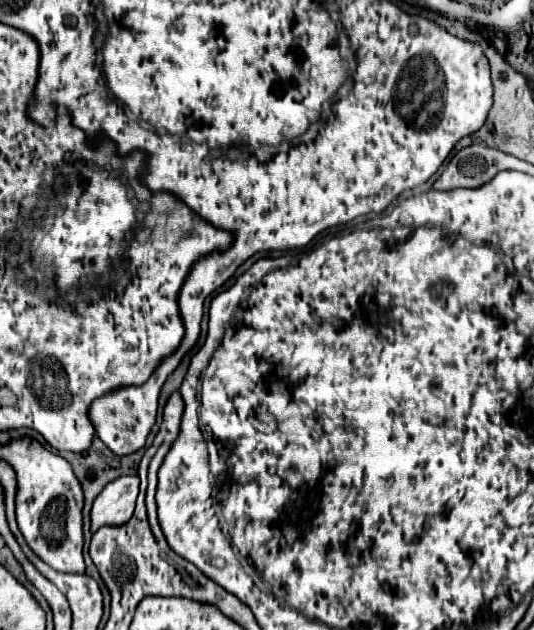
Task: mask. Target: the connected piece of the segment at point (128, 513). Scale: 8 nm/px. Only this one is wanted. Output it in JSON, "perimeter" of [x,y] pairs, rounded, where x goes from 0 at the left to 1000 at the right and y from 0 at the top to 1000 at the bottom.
{"perimeter":[[[225,757],[210,763],[210,770],[199,770],[172,802],[172,846],[195,833],[228,833],[247,821],[258,789],[258,767],[258,757]]]}

